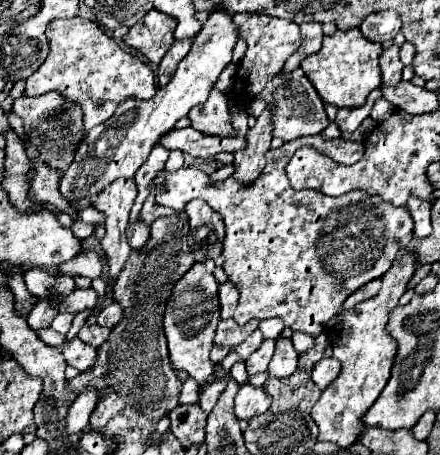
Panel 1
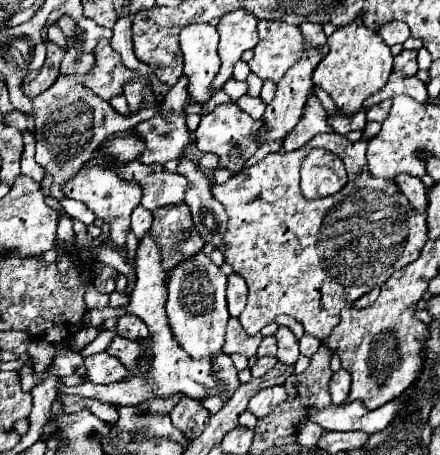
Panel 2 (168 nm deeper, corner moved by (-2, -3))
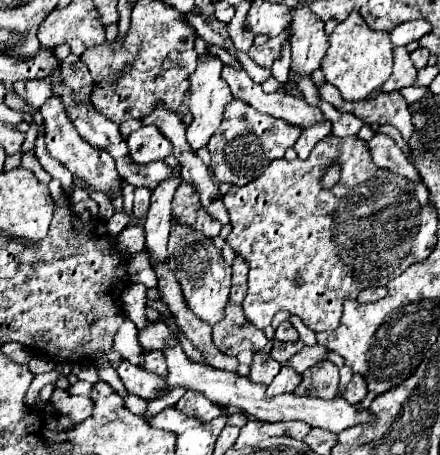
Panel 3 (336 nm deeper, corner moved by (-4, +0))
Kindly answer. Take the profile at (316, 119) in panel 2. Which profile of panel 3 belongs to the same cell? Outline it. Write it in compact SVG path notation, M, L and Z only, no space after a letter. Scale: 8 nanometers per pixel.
M328 120L320 122L320 124L316 124L316 126L308 128L308 130L304 130L302 136L298 138L296 146L294 146L294 150L298 152L298 158L300 158L300 160L306 160L306 158L310 156L312 148L314 148L322 138L326 138L330 132L332 132L332 124L330 124Z

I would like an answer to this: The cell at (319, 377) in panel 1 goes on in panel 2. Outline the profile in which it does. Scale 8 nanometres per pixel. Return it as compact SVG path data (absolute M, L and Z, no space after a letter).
M340 369L340 371L336 371L336 373L332 375L332 379L330 379L332 403L334 403L334 405L344 403L348 391L350 391L350 375L348 375L344 369Z

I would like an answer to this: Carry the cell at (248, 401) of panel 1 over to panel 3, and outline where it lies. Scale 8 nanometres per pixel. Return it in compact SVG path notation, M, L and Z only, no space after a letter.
M282 366L280 374L272 380L272 384L268 386L266 394L268 396L278 396L284 392L294 392L294 388L300 384L300 376L292 366Z

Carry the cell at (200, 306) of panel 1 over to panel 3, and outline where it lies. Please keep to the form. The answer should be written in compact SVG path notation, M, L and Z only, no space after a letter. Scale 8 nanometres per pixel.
M174 224L168 238L168 264L174 270L188 308L210 326L224 318L224 306L230 294L230 266L224 262L220 250L202 232L188 228L186 224Z

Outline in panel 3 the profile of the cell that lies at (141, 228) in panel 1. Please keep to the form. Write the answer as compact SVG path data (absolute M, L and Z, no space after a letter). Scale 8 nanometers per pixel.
M136 188L136 194L134 194L134 216L136 218L146 216L148 204L150 204L150 194L152 194L152 190L148 190L148 188Z

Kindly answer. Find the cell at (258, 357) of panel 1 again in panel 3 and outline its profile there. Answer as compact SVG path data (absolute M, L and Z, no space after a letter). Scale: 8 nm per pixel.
M256 352L250 364L250 380L252 382L260 382L260 384L270 384L274 380L274 376L280 372L280 364L276 360L270 358L270 354L266 352Z

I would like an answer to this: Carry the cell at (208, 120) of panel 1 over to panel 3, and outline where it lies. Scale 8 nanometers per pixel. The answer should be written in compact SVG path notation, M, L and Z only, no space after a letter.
M232 100L224 110L224 120L216 134L208 142L208 150L212 154L210 168L218 182L228 182L232 186L244 186L256 176L264 172L264 168L276 160L284 158L284 152L296 144L302 128L288 124L286 120L278 120L274 116L264 116L256 112L252 106Z

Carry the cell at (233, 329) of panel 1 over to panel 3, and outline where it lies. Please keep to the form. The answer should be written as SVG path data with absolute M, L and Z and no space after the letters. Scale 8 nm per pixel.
M228 304L224 310L224 320L212 328L212 342L220 352L238 356L242 350L262 350L268 339L262 330L248 324L240 304Z

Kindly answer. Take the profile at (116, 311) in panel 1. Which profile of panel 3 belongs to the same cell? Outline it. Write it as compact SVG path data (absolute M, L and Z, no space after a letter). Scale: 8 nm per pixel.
M160 320L156 324L148 324L148 328L138 334L138 340L146 350L164 350L168 348L168 336L172 336L172 332L168 332L168 326Z

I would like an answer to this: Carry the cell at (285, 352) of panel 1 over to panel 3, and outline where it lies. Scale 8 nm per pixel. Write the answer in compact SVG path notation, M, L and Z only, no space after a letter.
M286 320L276 328L276 340L280 342L296 342L298 340L298 332L296 328L292 328L292 322Z

